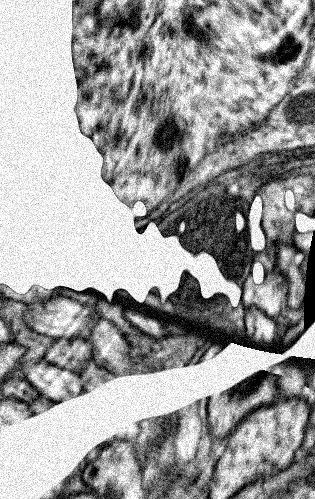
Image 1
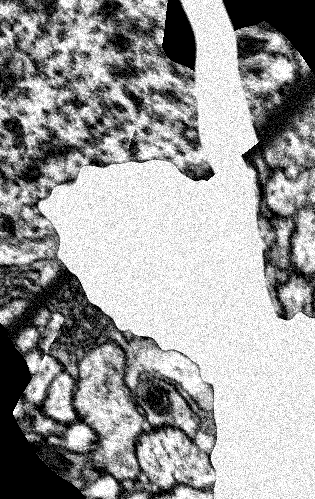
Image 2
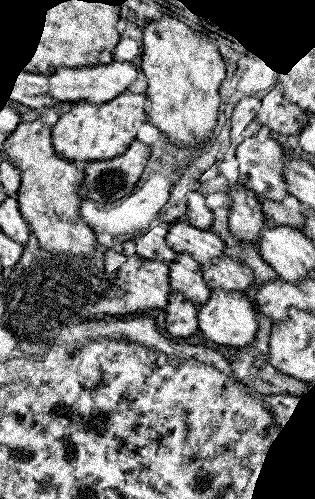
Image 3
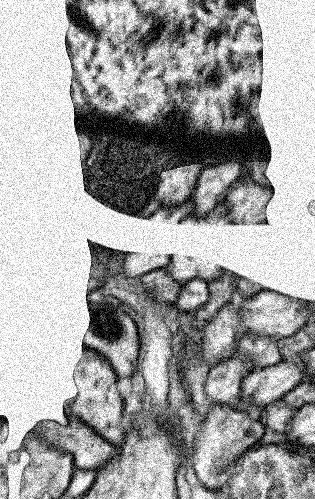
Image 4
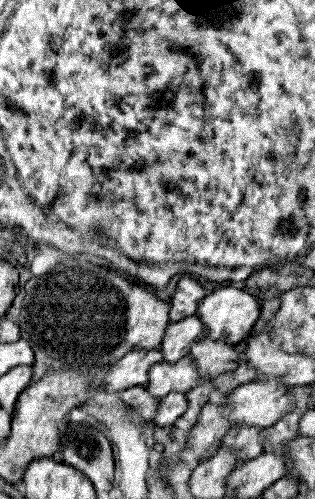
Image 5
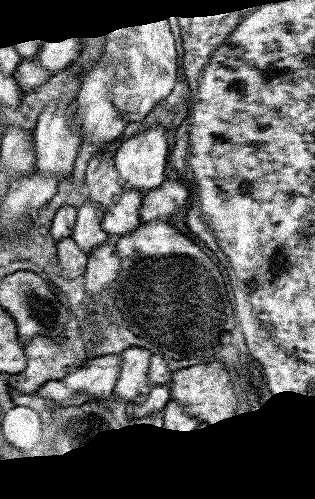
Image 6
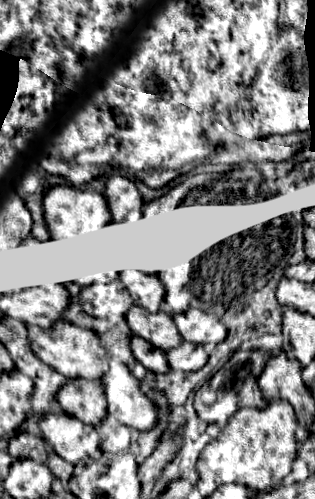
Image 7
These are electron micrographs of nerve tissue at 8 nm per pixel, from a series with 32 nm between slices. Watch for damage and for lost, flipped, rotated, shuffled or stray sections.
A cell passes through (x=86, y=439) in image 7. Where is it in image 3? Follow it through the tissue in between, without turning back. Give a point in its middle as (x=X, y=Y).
(x=306, y=183)

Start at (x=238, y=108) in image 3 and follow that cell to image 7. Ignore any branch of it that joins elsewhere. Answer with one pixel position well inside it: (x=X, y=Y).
(x=111, y=489)

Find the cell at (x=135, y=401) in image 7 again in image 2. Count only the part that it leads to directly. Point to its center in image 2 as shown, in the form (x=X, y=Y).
(x=296, y=299)

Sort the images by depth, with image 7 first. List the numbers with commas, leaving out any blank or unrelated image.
7, 6, 1, 4, 5, 2, 3

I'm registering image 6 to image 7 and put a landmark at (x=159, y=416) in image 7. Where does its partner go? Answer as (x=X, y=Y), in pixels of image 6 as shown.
(x=9, y=235)

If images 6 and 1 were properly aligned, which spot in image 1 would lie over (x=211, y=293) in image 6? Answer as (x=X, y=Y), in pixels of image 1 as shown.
(x=191, y=219)

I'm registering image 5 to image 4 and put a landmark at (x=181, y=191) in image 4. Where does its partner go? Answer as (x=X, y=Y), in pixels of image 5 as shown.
(x=148, y=341)

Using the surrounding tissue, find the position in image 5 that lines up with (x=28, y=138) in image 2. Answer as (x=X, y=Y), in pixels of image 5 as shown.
(x=133, y=149)

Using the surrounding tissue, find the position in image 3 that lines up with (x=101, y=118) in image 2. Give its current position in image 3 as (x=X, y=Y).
(x=151, y=428)

